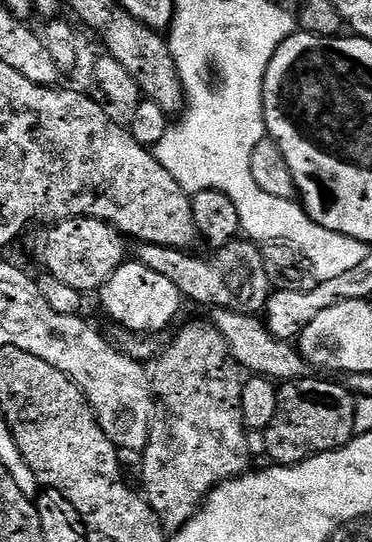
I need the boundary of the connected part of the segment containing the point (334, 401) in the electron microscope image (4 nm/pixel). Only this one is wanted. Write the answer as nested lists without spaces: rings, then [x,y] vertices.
[[[299,377],[287,382],[280,391],[280,406],[274,422],[265,428],[266,447],[275,464],[291,467],[311,455],[334,451],[354,438],[355,396],[349,386],[329,383],[326,379]]]

